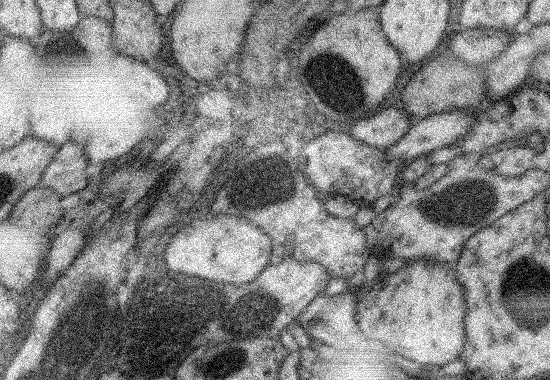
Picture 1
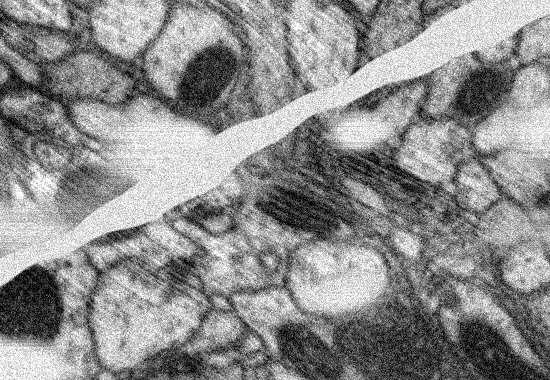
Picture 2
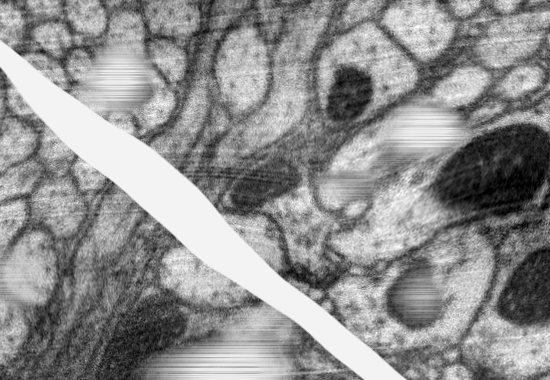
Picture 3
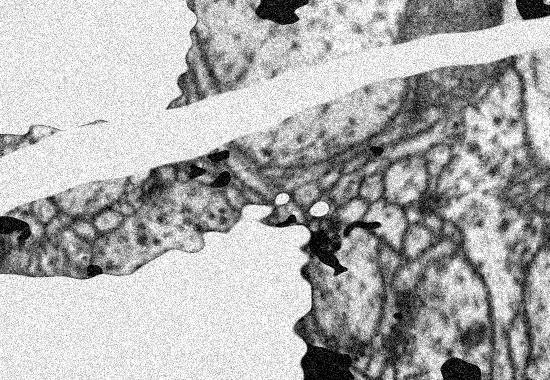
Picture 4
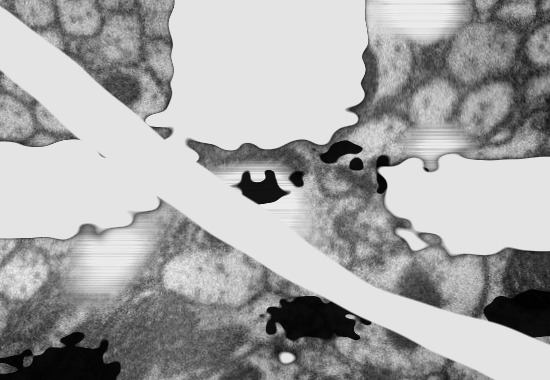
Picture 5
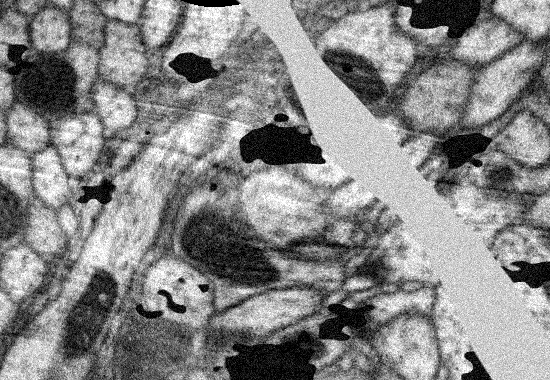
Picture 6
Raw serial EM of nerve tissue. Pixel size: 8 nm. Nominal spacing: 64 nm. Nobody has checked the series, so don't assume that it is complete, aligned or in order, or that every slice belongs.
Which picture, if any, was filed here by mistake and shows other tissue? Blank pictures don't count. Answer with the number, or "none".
4

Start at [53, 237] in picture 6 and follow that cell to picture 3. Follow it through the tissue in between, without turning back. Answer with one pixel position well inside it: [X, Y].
[57, 202]

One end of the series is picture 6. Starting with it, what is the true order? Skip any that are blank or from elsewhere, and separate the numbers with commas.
6, 1, 2, 5, 3

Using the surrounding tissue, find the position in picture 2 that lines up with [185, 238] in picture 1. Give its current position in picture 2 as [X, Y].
[373, 261]

